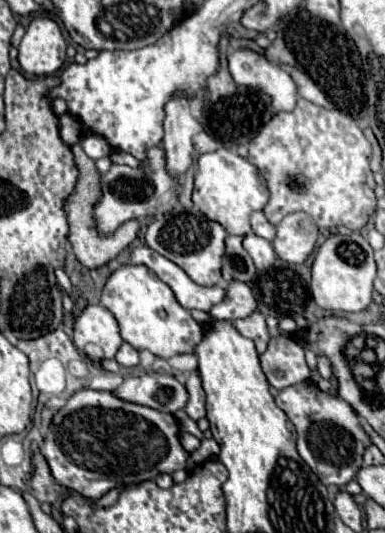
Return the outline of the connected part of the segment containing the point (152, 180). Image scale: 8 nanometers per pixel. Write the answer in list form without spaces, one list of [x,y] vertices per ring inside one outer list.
[[[161,144],[149,148],[145,152],[145,160],[139,162],[137,168],[113,164],[109,172],[101,176],[103,198],[95,206],[97,232],[101,236],[107,236],[115,232],[119,224],[131,218],[145,218],[157,212],[169,212],[177,202],[177,186],[179,186],[179,178],[169,176],[169,172],[165,172],[165,148],[161,148]]]

